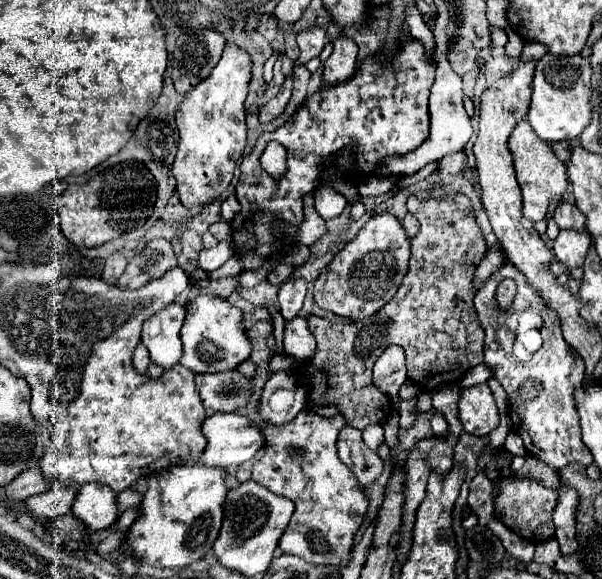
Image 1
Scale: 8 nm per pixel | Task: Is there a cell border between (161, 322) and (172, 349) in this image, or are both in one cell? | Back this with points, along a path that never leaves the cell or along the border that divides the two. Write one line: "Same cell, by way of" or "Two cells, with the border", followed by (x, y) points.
Same cell, by way of (172, 347)

